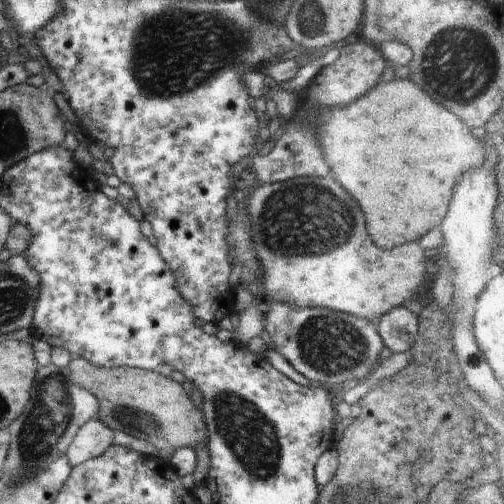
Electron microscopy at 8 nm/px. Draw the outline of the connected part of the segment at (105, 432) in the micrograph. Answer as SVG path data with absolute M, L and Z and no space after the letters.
M94 418L85 422L73 437L66 454L71 467L99 457L113 444L114 431Z

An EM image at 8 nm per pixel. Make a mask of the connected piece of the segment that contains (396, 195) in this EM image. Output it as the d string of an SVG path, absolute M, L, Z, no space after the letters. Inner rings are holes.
M410 80L382 82L374 86L366 96L360 96L350 104L342 104L338 108L330 108L324 118L326 120L322 124L320 136L326 162L330 164L334 178L362 208L368 236L378 248L390 250L402 242L414 242L422 234L438 226L448 210L458 178L484 162L484 154L474 154L480 152L480 146L470 136L470 130L452 112L430 100L430 96ZM376 120L380 120L382 126L386 126L392 134L388 136L388 142L382 136L376 144Z

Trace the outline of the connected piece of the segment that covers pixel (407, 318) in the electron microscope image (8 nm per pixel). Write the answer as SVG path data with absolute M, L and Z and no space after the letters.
M398 306L380 318L378 332L391 354L406 352L418 339L418 316L406 306Z

